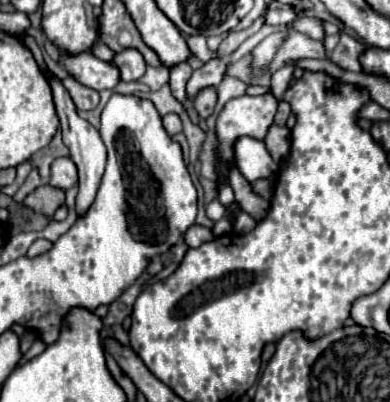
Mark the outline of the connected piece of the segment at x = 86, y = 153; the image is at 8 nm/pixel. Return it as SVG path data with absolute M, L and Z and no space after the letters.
M50 75L48 77L48 83L52 87L52 95L54 95L54 105L56 105L56 113L58 113L58 119L60 119L60 127L62 127L62 135L64 135L64 145L70 149L70 157L72 161L76 163L78 167L78 175L80 175L80 191L78 191L78 197L76 197L76 211L78 215L82 215L90 205L92 205L92 199L96 195L96 189L100 185L100 179L102 179L102 173L104 173L104 163L106 163L106 147L98 135L98 131L82 117L78 117L76 113L76 107L68 95L68 91L64 89L64 85L60 83L58 77Z

